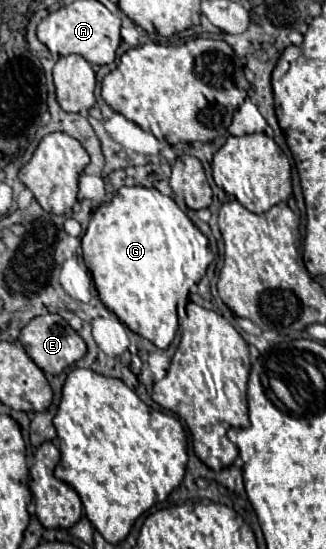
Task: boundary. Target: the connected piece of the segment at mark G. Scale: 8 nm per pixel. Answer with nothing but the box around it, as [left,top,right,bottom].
[81,187,214,349]

